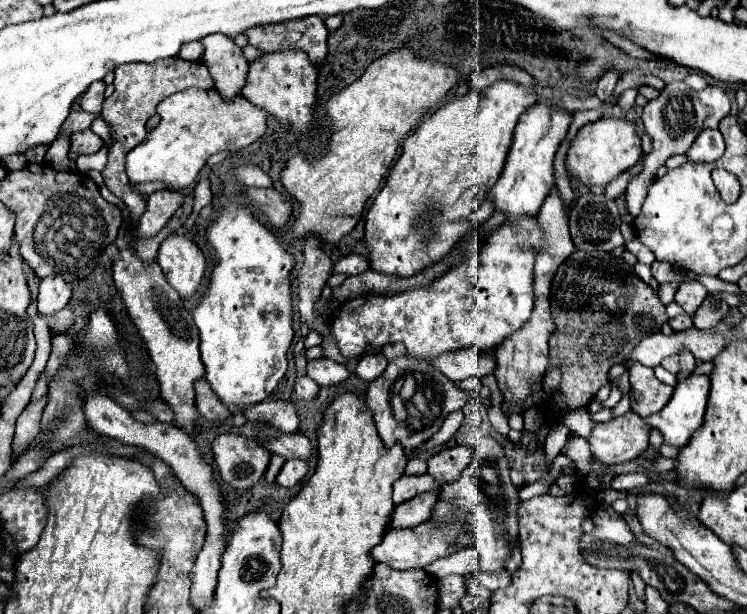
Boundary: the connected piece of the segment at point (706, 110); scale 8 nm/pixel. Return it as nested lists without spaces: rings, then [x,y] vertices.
[[[679,82],[667,84],[661,90],[659,98],[647,102],[647,106],[643,108],[641,120],[645,124],[645,130],[653,138],[653,150],[645,156],[643,170],[629,180],[629,186],[625,190],[627,208],[629,208],[631,216],[639,216],[641,204],[643,204],[645,194],[647,194],[647,186],[649,186],[649,182],[655,180],[659,166],[663,166],[669,156],[687,152],[691,148],[691,144],[695,142],[695,138],[701,134],[701,130],[717,128],[719,122],[729,114],[729,106],[731,106],[729,96],[721,86],[707,86],[701,92],[681,92]]]

